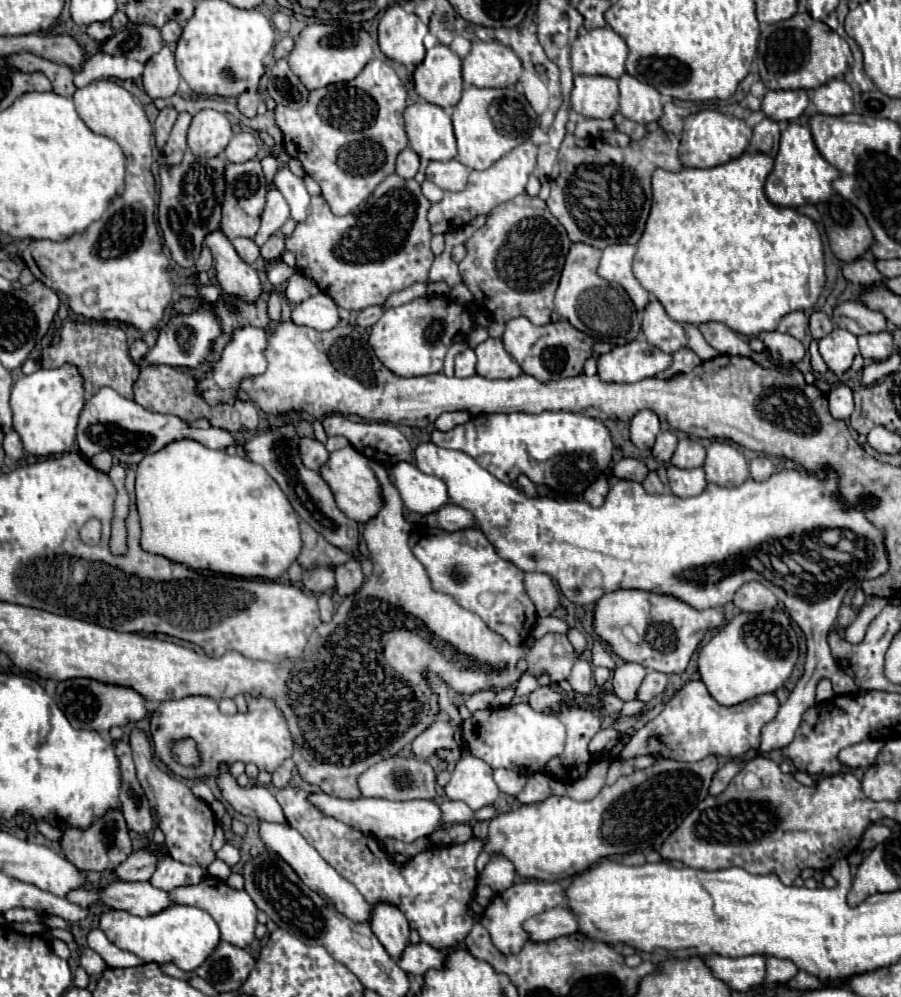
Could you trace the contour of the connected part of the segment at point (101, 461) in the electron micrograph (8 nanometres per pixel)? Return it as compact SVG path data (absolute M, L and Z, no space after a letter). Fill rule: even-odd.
M109 452L97 454L97 456L91 458L91 464L93 464L93 468L97 468L99 472L109 472L109 468L111 468L111 454L109 454Z

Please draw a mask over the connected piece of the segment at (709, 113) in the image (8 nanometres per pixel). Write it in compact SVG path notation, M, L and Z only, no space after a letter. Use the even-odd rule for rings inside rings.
M701 110L697 114L687 116L685 120L679 156L685 168L713 168L733 158L739 158L747 150L749 140L751 140L751 128L741 118L727 116L715 110Z

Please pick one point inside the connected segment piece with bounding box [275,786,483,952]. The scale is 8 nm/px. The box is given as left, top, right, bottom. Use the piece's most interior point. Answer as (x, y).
(430, 889)

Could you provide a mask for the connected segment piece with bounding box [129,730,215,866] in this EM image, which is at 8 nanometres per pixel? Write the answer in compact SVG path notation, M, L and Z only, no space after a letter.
M131 730L131 750L133 750L133 760L137 766L137 778L149 798L151 810L153 810L153 820L165 834L165 848L169 850L171 858L183 864L199 864L199 866L209 866L215 860L215 852L211 850L211 840L215 832L215 816L209 808L209 804L201 798L195 798L191 788L177 776L169 774L167 770L159 768L153 764L151 756L151 746L141 730Z

